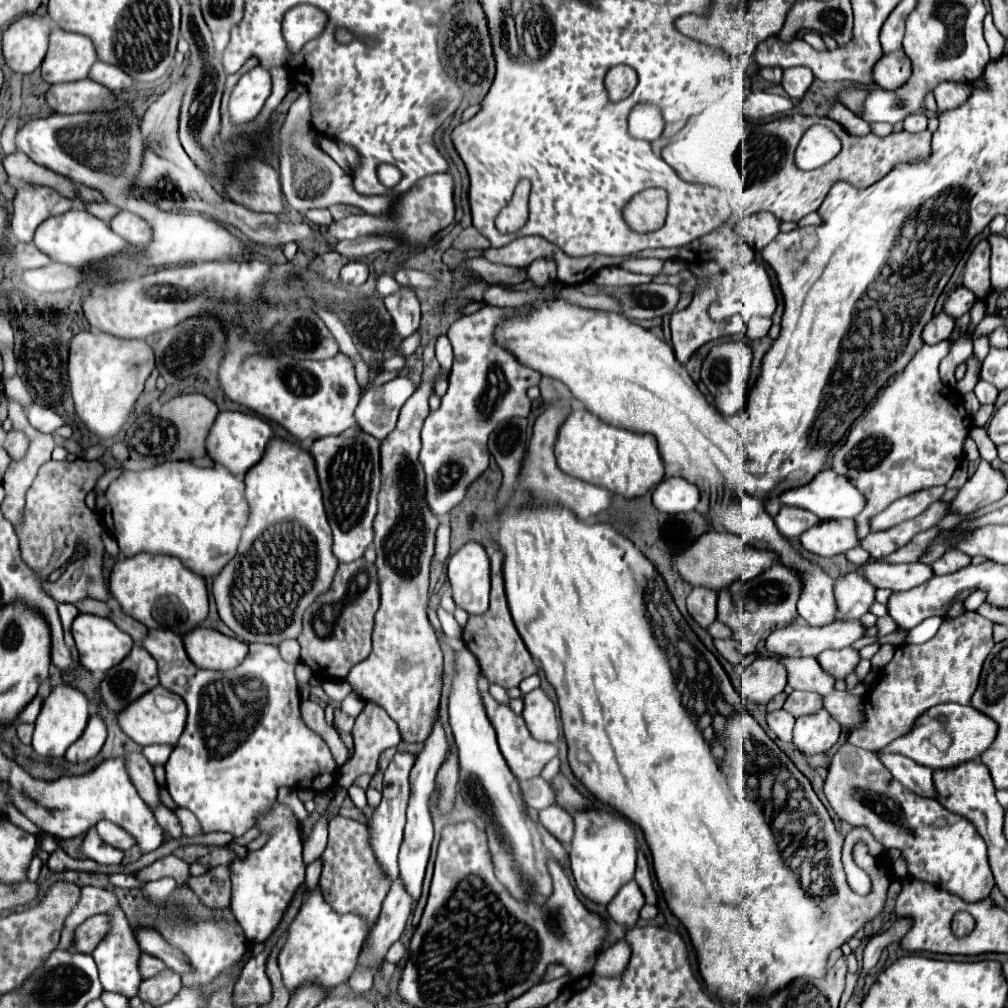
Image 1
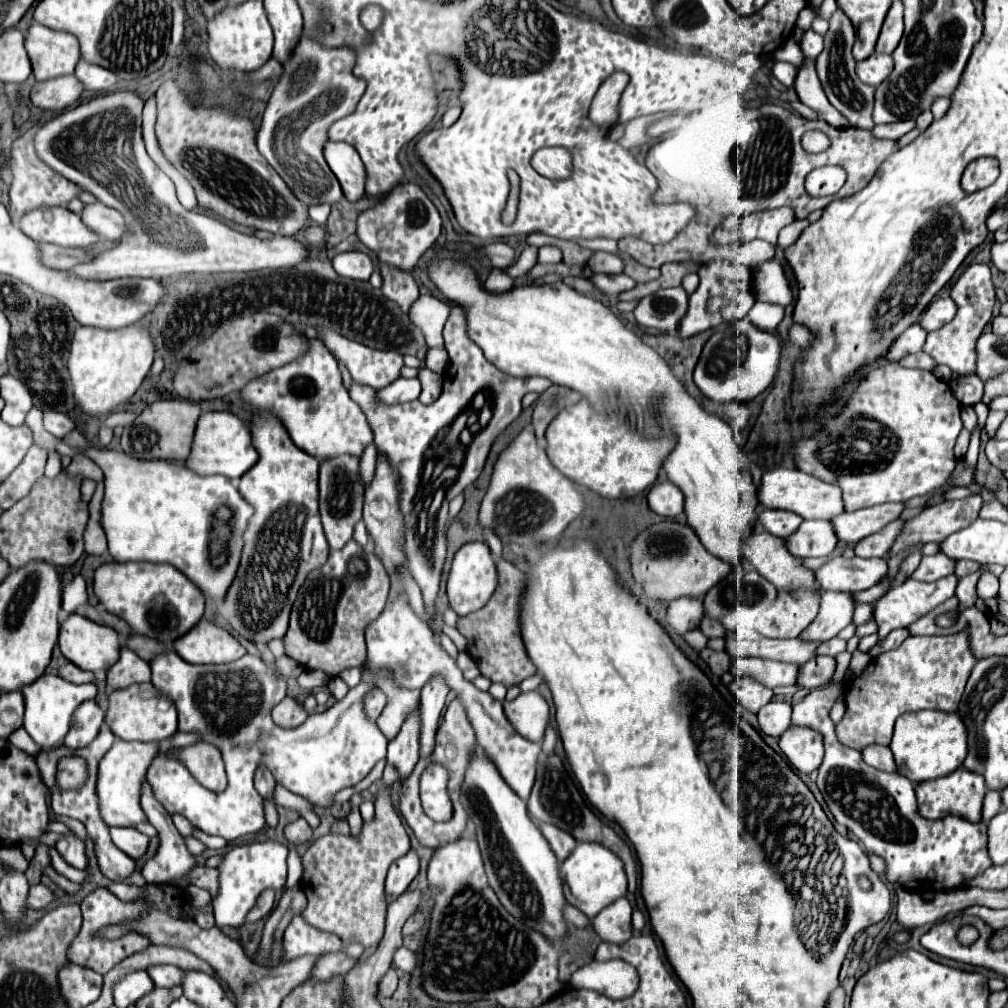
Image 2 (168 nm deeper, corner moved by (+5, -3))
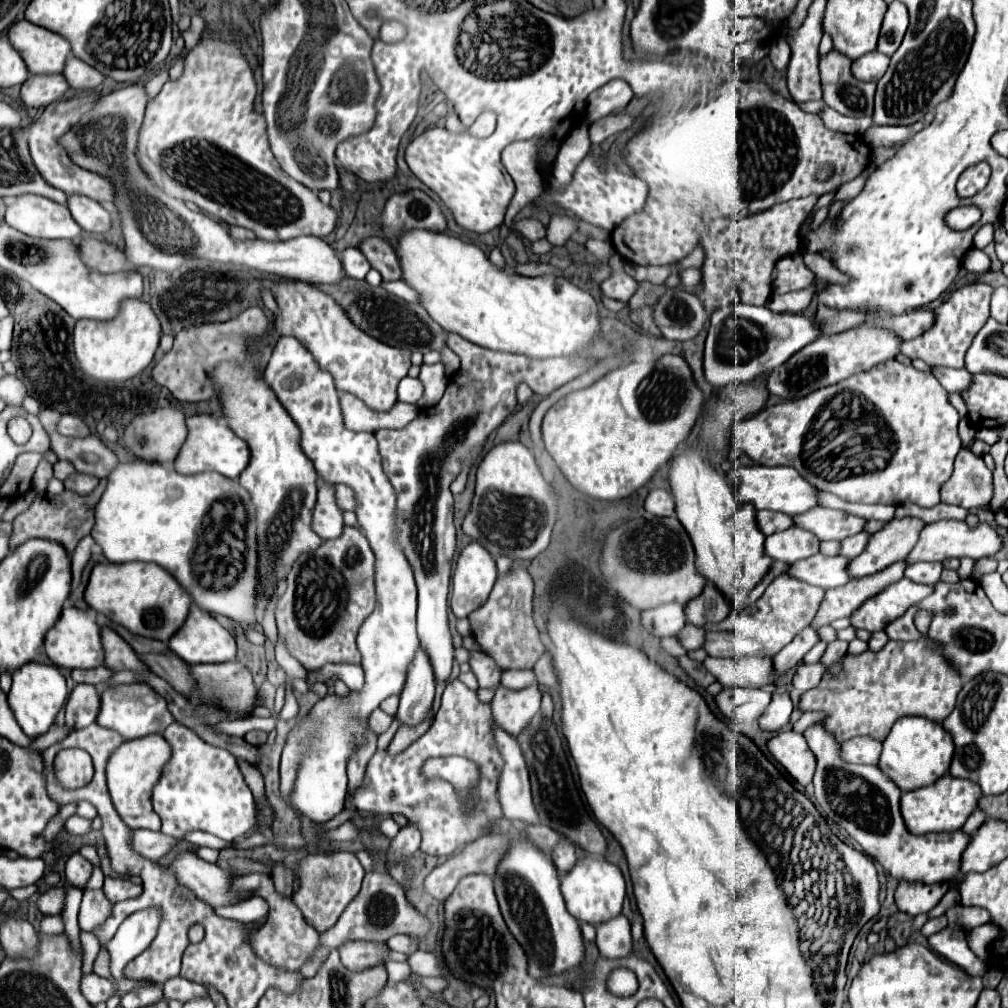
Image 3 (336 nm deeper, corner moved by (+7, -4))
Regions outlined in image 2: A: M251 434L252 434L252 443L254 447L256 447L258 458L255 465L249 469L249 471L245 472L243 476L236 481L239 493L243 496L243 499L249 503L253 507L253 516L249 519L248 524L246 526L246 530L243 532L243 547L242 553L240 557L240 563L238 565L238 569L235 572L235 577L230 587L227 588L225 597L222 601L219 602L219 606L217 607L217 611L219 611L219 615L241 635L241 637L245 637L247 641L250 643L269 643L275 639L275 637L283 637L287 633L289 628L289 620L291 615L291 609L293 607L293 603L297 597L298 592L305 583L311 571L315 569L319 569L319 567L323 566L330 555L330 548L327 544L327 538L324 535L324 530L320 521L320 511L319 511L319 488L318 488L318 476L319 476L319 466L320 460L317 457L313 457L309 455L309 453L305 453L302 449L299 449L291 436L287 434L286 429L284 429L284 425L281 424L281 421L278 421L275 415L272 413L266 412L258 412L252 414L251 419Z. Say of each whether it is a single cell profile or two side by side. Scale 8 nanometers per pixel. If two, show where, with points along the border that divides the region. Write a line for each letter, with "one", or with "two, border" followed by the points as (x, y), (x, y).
A: one

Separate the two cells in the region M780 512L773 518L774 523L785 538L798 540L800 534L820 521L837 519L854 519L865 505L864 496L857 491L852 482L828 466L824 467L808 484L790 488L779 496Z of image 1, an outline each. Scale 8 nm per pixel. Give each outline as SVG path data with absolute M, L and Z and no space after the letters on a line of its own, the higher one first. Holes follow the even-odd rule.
M828 466L824 467L808 484L790 488L782 492L779 502L785 506L797 506L804 510L809 510L821 521L837 519L854 519L860 514L865 505L864 496L857 491L852 482L837 472L833 472Z
M781 505L779 511L773 518L774 523L779 532L791 540L798 540L802 532L821 521L809 510L797 506Z

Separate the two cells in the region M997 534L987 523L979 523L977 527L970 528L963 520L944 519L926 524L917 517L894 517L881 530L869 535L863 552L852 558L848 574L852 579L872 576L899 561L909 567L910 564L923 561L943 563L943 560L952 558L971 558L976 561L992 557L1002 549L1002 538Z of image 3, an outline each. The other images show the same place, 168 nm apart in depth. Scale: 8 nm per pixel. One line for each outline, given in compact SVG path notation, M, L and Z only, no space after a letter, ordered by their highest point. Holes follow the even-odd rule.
M917 517L892 518L881 530L870 534L863 552L852 558L848 574L852 579L872 576L902 561L917 543L926 523Z
M938 520L922 528L917 543L902 561L906 567L909 567L910 564L923 561L943 563L943 560L952 558L971 558L976 561L980 558L992 557L1002 549L1002 538L997 534L987 523L979 523L977 527L970 528L963 520Z

